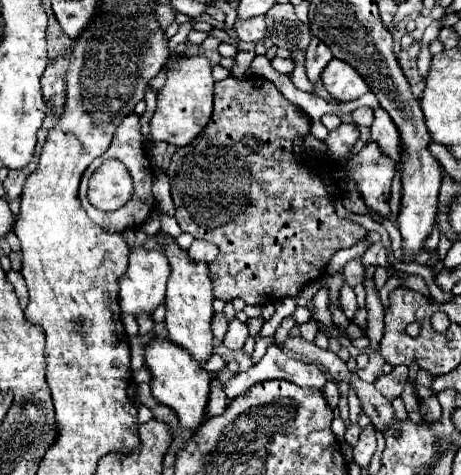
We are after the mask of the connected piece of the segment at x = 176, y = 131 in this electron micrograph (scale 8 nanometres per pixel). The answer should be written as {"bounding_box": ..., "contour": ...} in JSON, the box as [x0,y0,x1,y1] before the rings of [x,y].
{"bounding_box":[150,56,212,148],"contour":[[[190,56],[172,64],[164,88],[158,92],[158,106],[150,120],[152,142],[168,142],[178,148],[188,146],[208,124],[212,114],[212,66],[206,56]]]}

